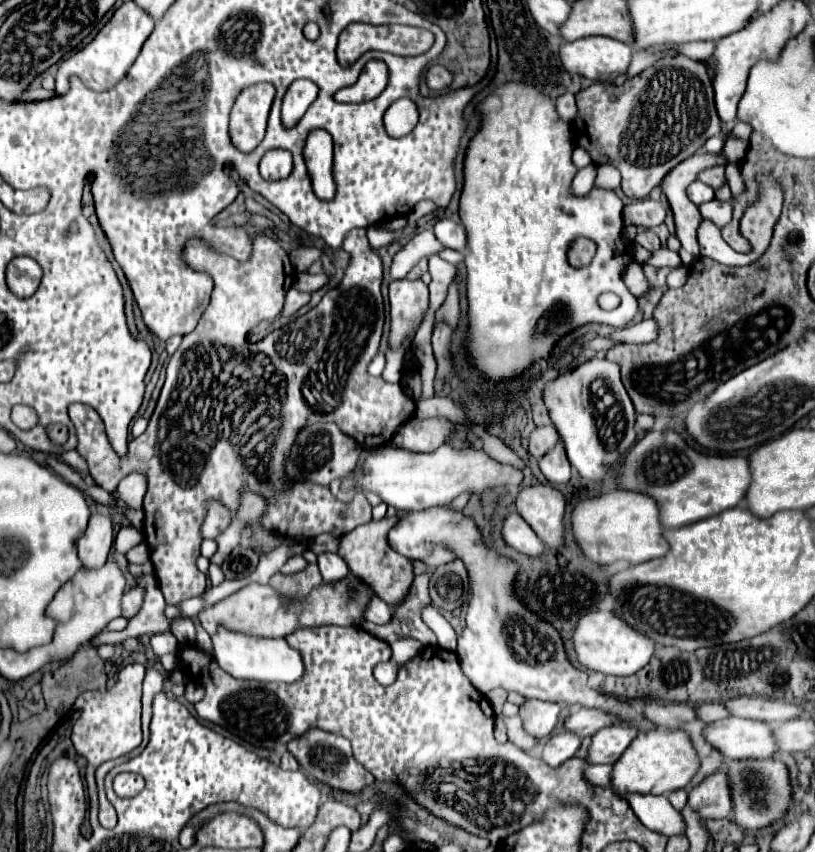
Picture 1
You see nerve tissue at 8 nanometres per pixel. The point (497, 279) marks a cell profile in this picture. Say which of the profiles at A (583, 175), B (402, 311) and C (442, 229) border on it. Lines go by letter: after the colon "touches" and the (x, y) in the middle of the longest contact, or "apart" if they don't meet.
A: touches (575, 192)
B: apart
C: touches (465, 234)

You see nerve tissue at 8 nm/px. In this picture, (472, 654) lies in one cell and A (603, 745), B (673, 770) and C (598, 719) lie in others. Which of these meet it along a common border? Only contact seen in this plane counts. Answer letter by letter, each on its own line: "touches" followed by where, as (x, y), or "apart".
A: touches (629, 725)
B: touches (645, 730)
C: touches (601, 709)

